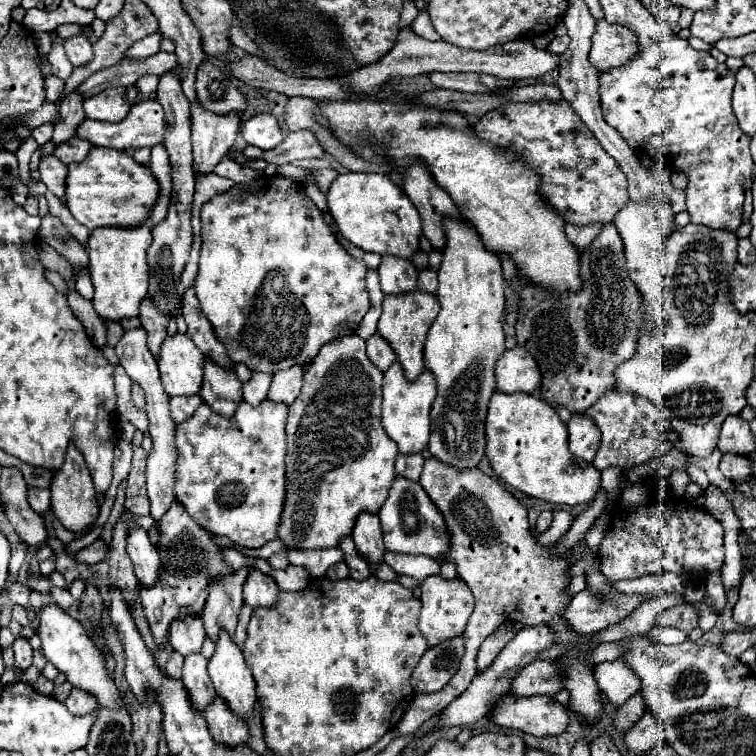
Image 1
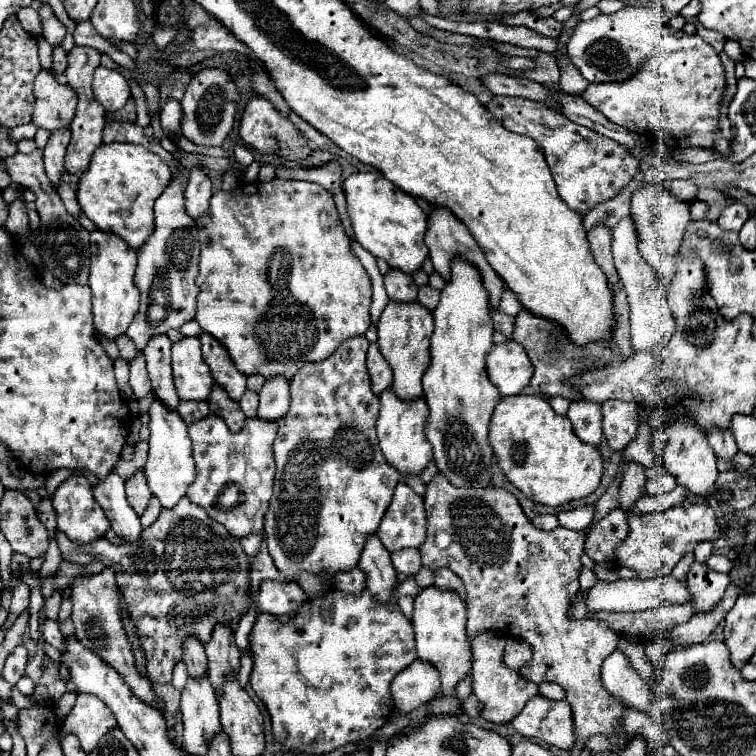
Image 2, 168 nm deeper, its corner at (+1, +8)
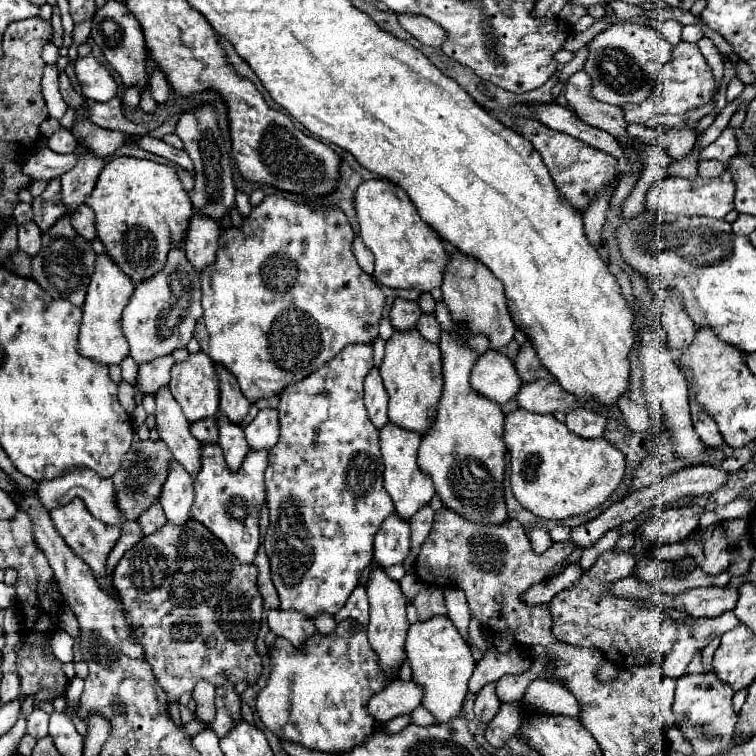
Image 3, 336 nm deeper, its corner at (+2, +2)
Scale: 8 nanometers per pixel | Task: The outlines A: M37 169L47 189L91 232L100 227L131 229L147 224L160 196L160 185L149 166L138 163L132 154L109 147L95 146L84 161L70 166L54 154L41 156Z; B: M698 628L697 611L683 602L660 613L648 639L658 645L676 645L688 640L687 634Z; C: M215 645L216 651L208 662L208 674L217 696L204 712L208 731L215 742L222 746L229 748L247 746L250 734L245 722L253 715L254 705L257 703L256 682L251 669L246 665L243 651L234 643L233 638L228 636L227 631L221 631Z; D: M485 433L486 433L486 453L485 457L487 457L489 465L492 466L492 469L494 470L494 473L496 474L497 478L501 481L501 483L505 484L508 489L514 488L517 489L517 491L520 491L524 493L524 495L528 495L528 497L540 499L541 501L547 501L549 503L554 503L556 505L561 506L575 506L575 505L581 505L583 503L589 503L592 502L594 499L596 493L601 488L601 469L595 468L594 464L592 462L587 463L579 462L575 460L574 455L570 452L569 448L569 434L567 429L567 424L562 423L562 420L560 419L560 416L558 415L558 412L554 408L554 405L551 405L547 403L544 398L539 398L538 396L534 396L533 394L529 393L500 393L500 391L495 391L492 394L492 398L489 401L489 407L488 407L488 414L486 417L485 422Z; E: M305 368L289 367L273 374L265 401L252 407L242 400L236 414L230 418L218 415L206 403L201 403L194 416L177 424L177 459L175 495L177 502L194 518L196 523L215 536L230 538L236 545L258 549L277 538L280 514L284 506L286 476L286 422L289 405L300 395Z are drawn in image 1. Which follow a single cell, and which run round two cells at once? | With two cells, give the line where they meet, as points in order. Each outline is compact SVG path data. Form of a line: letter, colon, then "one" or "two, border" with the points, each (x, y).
A: two, border (68, 166), (64, 179), (65, 201)
B: two, border (656, 626), (658, 624), (668, 625), (678, 628), (686, 634)
C: two, border (217, 696), (229, 709), (244, 722)
D: one
E: two, border (266, 399), (284, 403), (288, 406)

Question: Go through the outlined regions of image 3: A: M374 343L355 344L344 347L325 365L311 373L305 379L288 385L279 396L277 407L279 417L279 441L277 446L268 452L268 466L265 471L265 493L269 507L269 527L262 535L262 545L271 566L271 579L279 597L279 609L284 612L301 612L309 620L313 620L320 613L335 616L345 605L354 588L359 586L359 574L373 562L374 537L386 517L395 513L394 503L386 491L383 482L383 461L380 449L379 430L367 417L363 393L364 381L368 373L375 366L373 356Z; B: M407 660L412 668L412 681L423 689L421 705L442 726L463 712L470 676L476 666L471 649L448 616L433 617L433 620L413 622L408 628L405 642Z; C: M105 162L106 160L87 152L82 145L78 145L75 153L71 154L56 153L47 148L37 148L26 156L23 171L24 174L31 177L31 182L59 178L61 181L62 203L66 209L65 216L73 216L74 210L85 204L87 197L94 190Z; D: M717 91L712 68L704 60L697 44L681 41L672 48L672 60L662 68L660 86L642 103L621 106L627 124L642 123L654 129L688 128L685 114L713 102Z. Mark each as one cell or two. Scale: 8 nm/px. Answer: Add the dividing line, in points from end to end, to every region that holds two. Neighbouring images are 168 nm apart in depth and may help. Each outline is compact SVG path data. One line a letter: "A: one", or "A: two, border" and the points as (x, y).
A: one
B: one
C: two, border (74, 153), (78, 156), (76, 163), (58, 177)
D: one

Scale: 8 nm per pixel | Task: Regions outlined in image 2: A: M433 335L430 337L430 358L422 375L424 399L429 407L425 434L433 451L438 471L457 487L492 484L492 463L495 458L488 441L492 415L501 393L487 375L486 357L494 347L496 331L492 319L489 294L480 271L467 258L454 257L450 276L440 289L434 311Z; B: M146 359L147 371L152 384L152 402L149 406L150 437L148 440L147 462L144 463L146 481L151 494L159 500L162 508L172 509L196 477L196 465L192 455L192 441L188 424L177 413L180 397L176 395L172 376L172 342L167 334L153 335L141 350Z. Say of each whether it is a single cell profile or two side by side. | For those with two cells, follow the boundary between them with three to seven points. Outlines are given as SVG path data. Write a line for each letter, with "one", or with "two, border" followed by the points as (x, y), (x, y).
A: one
B: two, border (152, 393), (164, 401), (175, 409)

